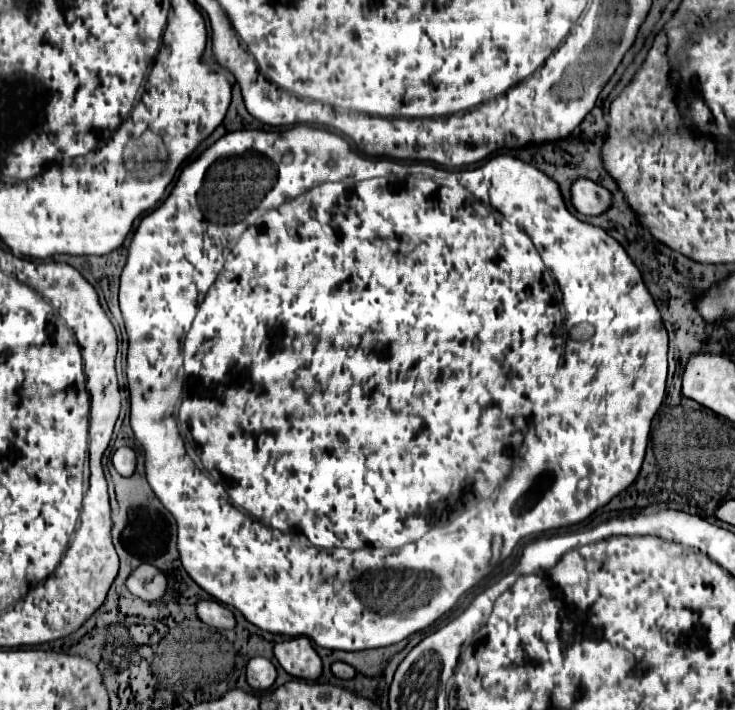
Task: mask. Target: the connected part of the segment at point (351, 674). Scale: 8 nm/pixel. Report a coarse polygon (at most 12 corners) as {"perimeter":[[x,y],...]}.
{"perimeter":[[345,662],[331,666],[337,678],[355,678],[355,668]]}

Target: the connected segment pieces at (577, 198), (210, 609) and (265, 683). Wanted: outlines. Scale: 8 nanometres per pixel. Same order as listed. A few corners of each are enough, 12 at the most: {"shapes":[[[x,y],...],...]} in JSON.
{"shapes":[[[575,180],[573,206],[583,216],[611,208],[611,192],[593,180]],[[215,600],[197,602],[197,614],[213,628],[237,626],[233,612]],[[267,658],[247,664],[247,684],[269,690],[277,670]]]}

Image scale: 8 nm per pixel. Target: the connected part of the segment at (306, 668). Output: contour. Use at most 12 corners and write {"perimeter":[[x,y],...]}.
{"perimeter":[[307,638],[275,646],[295,678],[317,680],[323,662]]}

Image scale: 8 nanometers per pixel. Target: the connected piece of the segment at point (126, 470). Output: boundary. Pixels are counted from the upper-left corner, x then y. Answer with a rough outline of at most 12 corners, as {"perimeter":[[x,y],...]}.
{"perimeter":[[123,446],[113,454],[121,476],[135,472],[135,450]]}

